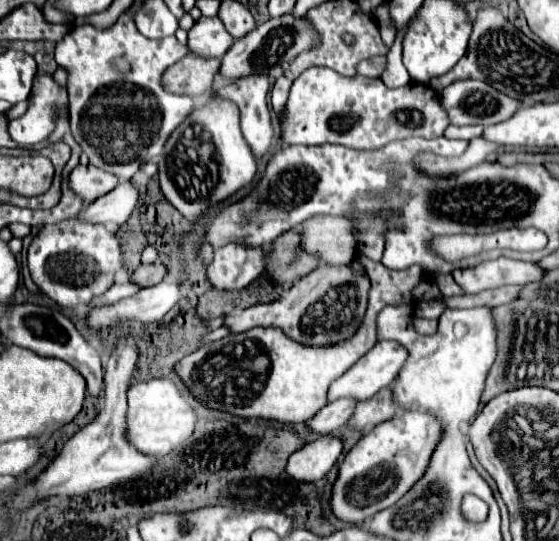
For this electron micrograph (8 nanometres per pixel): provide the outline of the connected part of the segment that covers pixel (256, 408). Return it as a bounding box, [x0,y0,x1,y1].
[176,255,424,423]

